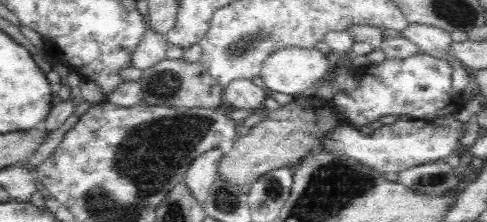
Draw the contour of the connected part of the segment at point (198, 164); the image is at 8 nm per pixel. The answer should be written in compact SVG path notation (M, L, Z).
M218 146L209 148L207 152L193 158L189 168L185 170L185 183L191 194L201 203L205 202L211 184L217 178L217 164L221 160L223 152Z

